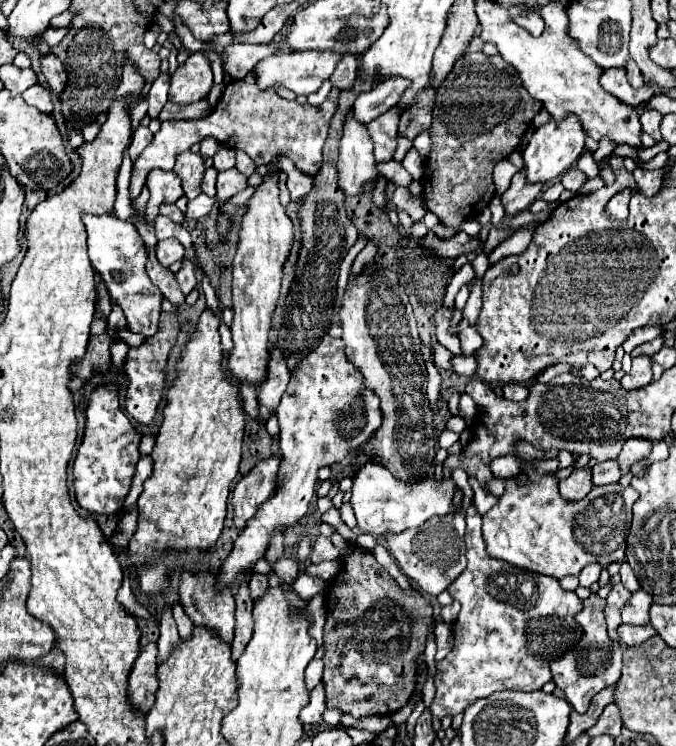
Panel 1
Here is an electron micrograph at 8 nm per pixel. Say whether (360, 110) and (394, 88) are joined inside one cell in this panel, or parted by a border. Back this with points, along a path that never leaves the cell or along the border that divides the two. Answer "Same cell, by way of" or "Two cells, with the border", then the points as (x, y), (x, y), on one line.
Same cell, by way of (361, 109)

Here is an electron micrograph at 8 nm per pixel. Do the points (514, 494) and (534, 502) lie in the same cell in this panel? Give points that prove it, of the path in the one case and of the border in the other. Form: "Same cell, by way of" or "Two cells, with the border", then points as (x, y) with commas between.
Same cell, by way of (527, 502)

